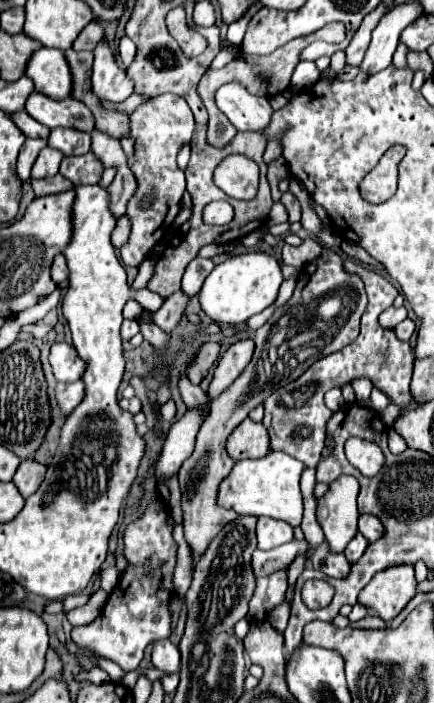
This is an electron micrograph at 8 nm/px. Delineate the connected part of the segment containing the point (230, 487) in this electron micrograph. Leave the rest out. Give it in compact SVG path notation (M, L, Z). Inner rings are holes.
M268 452L268 456L260 460L240 460L234 464L232 472L220 484L218 502L224 508L234 508L238 514L250 516L270 516L284 520L292 526L300 526L300 518L304 512L302 492L300 492L300 476L304 472L304 462L284 454L284 452Z

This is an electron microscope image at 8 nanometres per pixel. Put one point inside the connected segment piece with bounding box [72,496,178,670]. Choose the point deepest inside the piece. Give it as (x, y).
(138, 612)

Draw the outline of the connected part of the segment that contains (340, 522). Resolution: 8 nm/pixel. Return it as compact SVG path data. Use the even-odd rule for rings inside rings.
M338 476L328 492L318 498L316 520L324 530L324 536L334 552L342 552L344 546L356 536L358 528L358 480L354 476Z

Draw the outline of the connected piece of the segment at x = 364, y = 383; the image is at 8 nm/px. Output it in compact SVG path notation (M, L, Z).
M358 378L352 382L352 388L356 392L356 400L362 402L362 400L368 400L370 398L370 392L372 392L372 382L368 378Z

